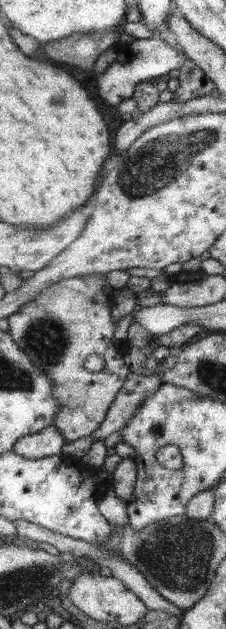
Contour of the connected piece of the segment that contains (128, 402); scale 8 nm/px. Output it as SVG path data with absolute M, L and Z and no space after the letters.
M130 373L116 392L98 429L90 435L93 442L109 441L134 415L138 406L141 406L140 402L145 400L147 395L152 395L160 385L160 378L156 375Z

